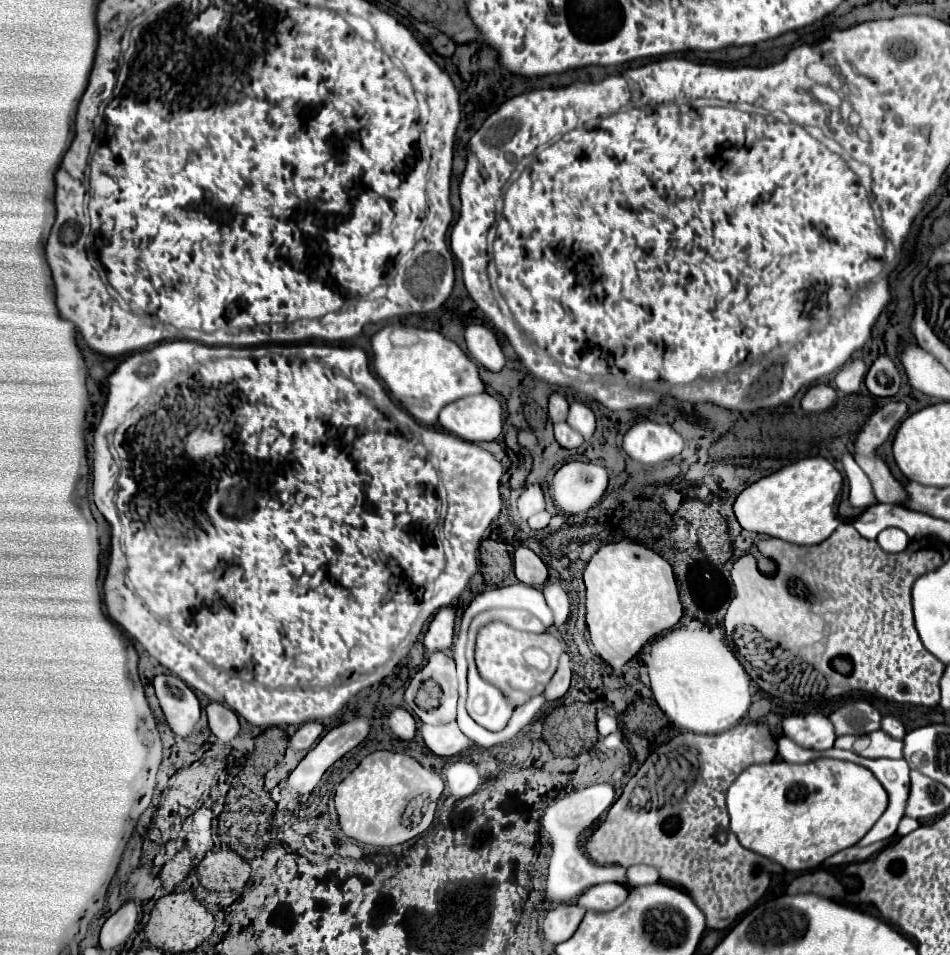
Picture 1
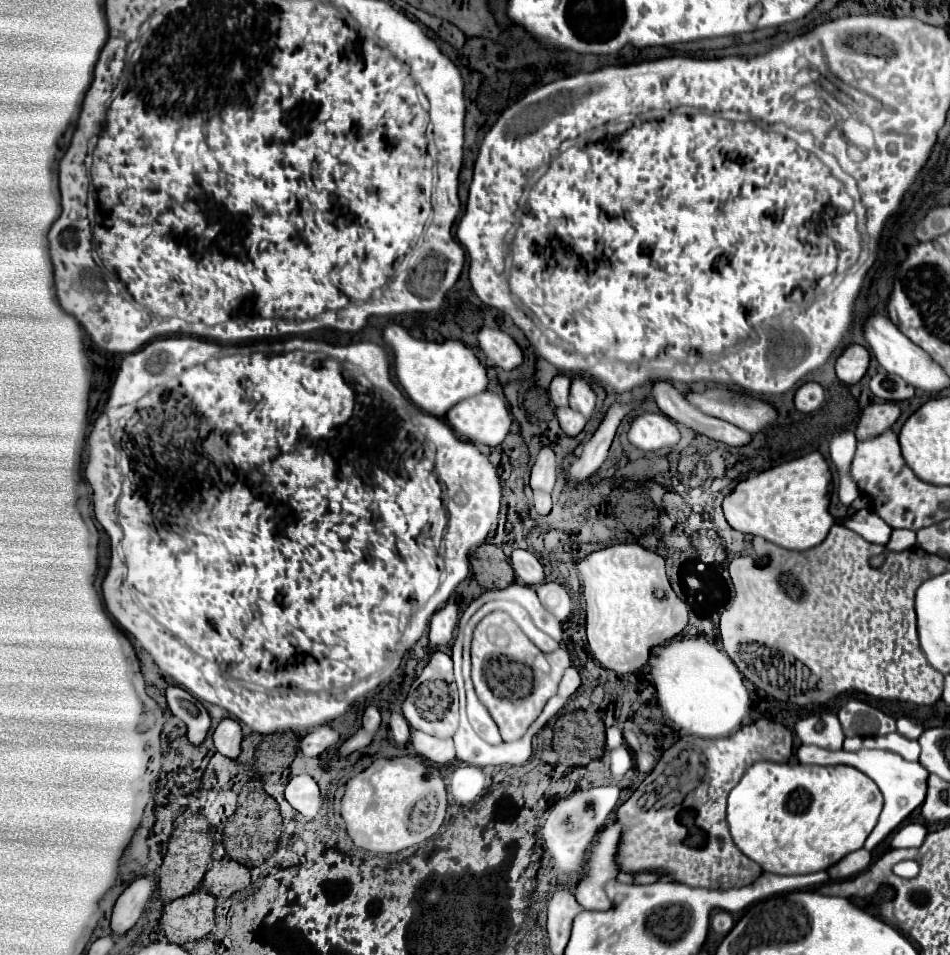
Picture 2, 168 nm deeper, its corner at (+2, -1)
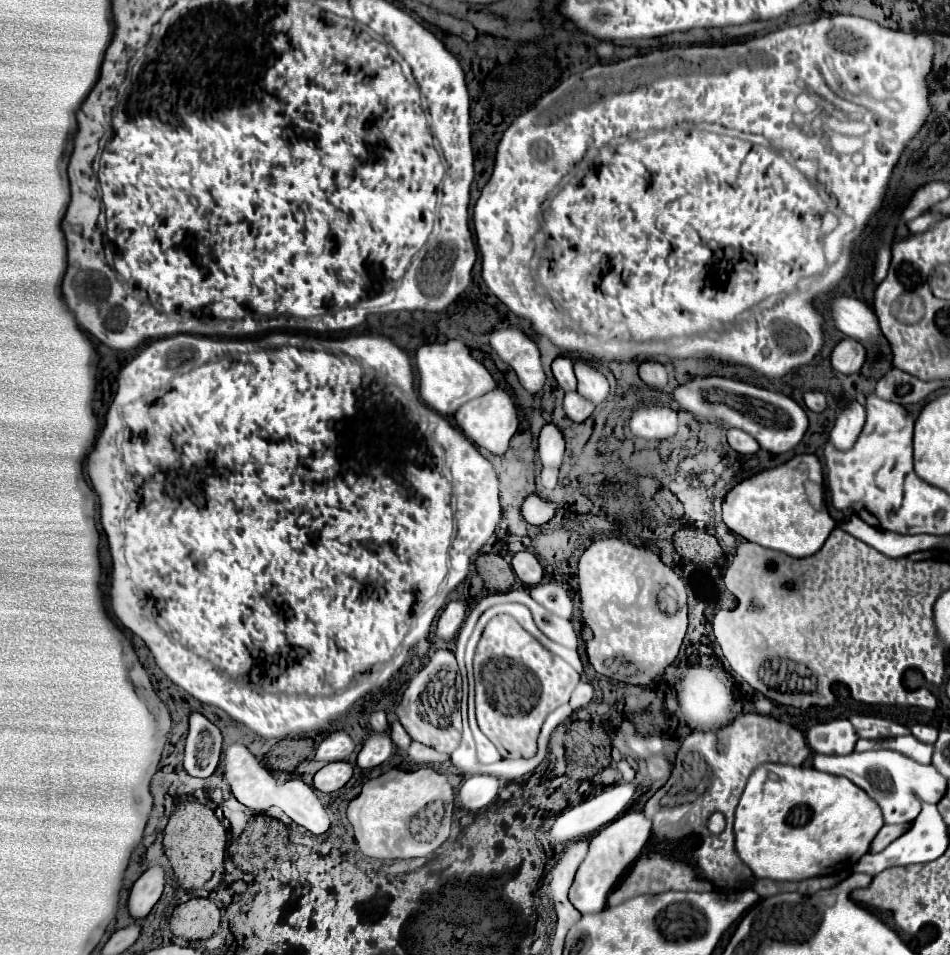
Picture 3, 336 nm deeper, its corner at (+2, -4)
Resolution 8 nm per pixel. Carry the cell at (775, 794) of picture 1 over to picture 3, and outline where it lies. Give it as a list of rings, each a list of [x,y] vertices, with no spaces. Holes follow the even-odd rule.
[[[761,764],[751,774],[735,812],[741,860],[757,878],[805,880],[851,870],[881,830],[879,806],[841,776],[807,766]]]

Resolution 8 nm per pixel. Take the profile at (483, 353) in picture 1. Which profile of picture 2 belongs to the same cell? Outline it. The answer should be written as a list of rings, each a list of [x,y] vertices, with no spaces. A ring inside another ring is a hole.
[[[481,327],[477,333],[479,349],[485,353],[487,361],[493,363],[499,369],[515,369],[523,361],[523,353],[517,347],[517,343],[503,331],[495,331],[489,327]]]

